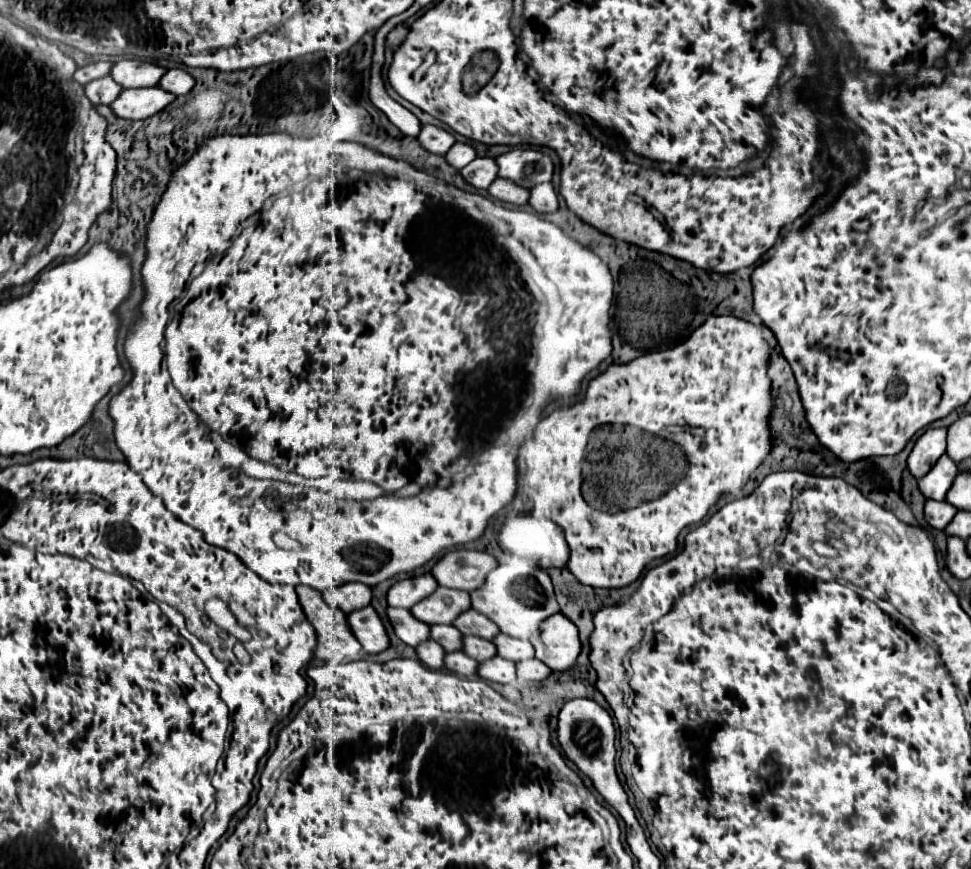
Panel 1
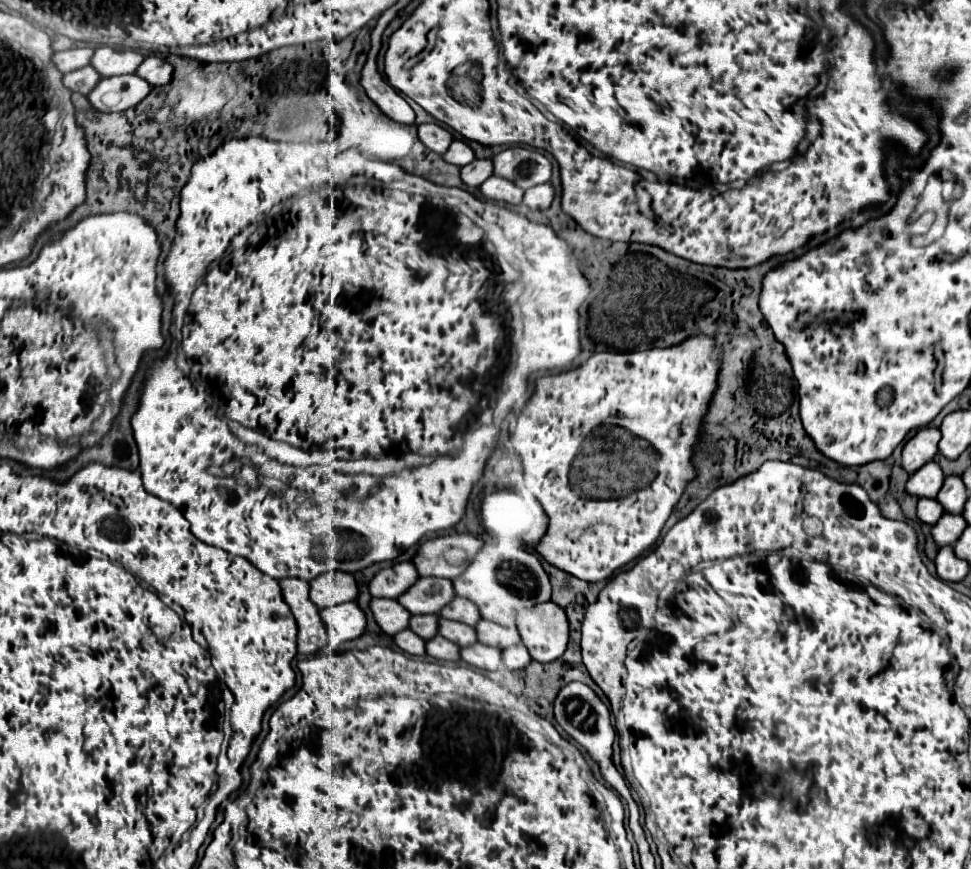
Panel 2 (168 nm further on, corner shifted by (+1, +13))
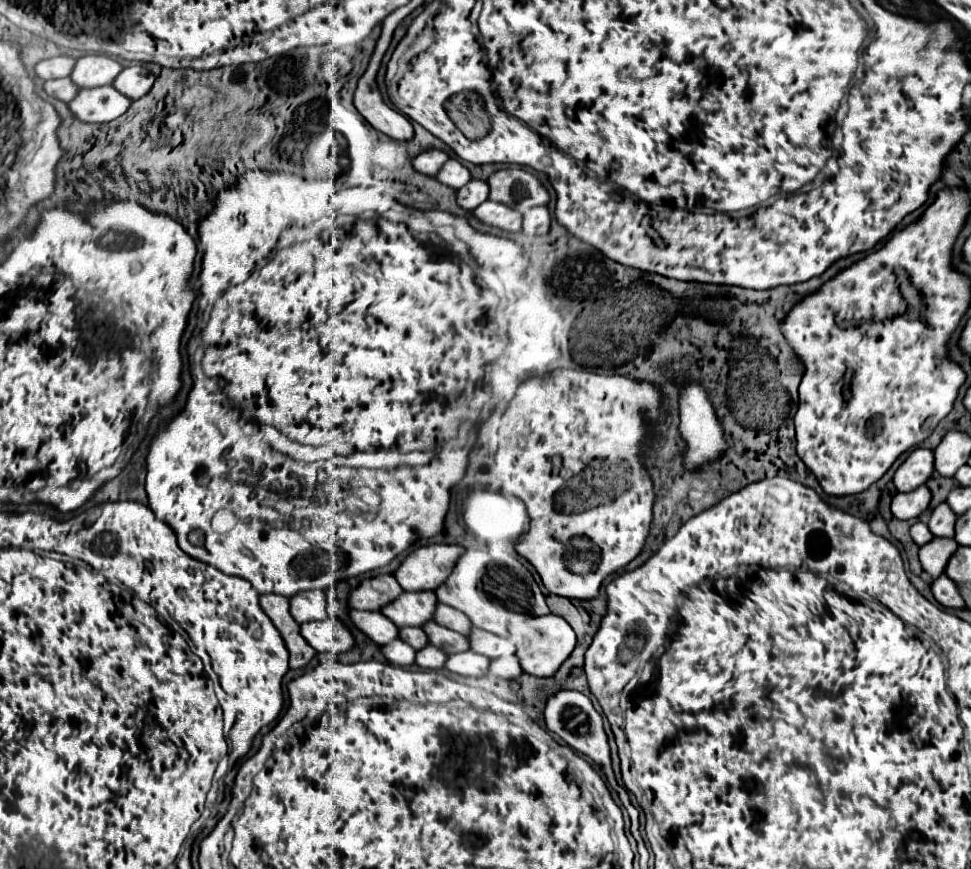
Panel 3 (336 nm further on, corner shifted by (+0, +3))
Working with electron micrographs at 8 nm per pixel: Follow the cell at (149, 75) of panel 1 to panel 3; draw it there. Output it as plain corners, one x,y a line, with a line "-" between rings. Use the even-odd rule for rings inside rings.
87,54
77,58
75,68
71,72
71,80
79,88
97,88
111,84
115,76
121,72
121,64
109,56
103,54

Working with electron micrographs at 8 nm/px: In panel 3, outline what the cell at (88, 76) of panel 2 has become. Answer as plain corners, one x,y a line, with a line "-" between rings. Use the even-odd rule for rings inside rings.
59,78
59,80
47,80
43,84
43,90
47,96
53,96
61,102
71,102
75,98
75,94
79,92
79,88
69,80
69,78

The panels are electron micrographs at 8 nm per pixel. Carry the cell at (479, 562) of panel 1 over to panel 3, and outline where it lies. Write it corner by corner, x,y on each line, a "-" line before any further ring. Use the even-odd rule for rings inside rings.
457,544
421,546
401,562
393,576
399,580
399,586
407,592
437,590
447,580
451,568
455,566
455,560
463,552
465,548

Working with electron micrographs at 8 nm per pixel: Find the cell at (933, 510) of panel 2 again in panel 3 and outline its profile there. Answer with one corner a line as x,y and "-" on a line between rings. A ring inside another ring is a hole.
915,522
915,524
911,526
911,540
913,540
917,546
927,544
931,538
933,538
933,534
929,532
927,524
923,524
923,522

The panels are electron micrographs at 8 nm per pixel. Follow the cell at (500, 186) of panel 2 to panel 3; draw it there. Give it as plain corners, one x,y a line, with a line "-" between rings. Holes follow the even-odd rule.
487,200
479,208
475,208
473,216
485,226
493,226
511,234
517,234
521,230
521,214
503,204
495,204
493,200

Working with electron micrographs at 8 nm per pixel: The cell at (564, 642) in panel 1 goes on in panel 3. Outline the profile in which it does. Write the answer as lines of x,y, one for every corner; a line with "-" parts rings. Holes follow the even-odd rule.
555,614
523,616
515,626
509,628
509,634
517,642
517,658
521,662
523,672
537,678
553,676
559,670
559,666
569,658
577,642
573,628
561,616
555,616

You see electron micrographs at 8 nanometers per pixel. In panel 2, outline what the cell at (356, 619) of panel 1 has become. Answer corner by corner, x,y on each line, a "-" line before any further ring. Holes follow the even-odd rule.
344,602
322,610
322,620
326,628
334,628
344,636
344,640
356,640
366,630
366,612
356,602

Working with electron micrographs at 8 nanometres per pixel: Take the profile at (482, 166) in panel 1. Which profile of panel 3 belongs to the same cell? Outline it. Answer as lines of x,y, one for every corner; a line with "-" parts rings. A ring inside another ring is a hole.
471,180
461,190
457,190
457,204
463,210
475,210
483,200
487,200
489,186
483,180

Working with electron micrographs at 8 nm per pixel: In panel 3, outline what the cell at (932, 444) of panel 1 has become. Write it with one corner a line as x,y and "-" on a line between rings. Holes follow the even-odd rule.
917,448
897,468
893,476
893,484
897,492
911,492
921,484
925,484
931,472
933,472
933,452
925,448

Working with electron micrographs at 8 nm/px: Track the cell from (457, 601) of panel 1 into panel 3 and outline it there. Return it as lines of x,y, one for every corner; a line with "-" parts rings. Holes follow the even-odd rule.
403,592
391,604
383,606
381,612
401,626
423,626
433,618
437,606
437,596
433,592

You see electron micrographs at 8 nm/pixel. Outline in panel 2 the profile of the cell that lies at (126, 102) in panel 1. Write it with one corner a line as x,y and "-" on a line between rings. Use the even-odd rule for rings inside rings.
136,74
102,78
100,84
88,94
90,104
100,112
122,112
140,104
154,86

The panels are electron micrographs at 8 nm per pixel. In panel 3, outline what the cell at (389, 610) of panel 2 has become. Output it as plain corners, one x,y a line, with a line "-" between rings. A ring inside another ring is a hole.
351,610
349,612
351,622
365,632
377,646
385,646
393,642
399,636
399,628
387,620
381,612
361,612
361,610

